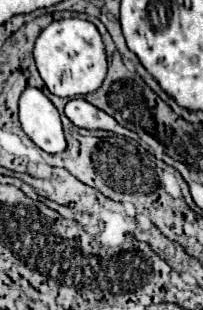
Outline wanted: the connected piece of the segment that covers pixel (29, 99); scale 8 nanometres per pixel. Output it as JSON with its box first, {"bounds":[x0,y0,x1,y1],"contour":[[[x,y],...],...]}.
{"bounds":[20,87,66,153],"contour":[[[28,87],[20,97],[20,123],[24,133],[46,153],[62,153],[66,139],[60,115],[52,101],[34,87]]]}

